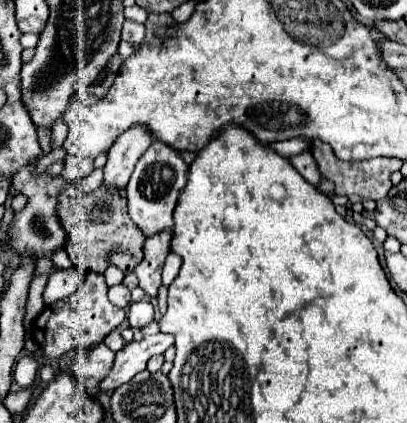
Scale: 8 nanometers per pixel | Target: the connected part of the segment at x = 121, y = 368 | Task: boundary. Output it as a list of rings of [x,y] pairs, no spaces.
[[[153,334],[153,336],[145,336],[139,342],[131,342],[127,346],[123,346],[117,354],[115,354],[115,362],[113,362],[113,370],[107,374],[107,378],[101,382],[99,392],[111,392],[115,388],[119,388],[121,384],[129,382],[137,372],[145,370],[147,360],[151,356],[163,354],[171,344],[175,342],[175,338],[171,334]]]

